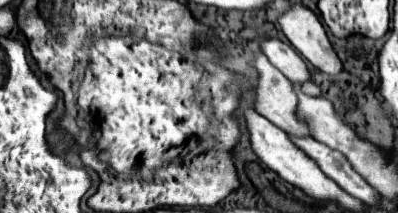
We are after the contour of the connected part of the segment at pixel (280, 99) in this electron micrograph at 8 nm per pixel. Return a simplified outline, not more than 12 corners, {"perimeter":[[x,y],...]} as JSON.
{"perimeter":[[260,51],[254,109],[290,135],[294,121],[292,83]]}

